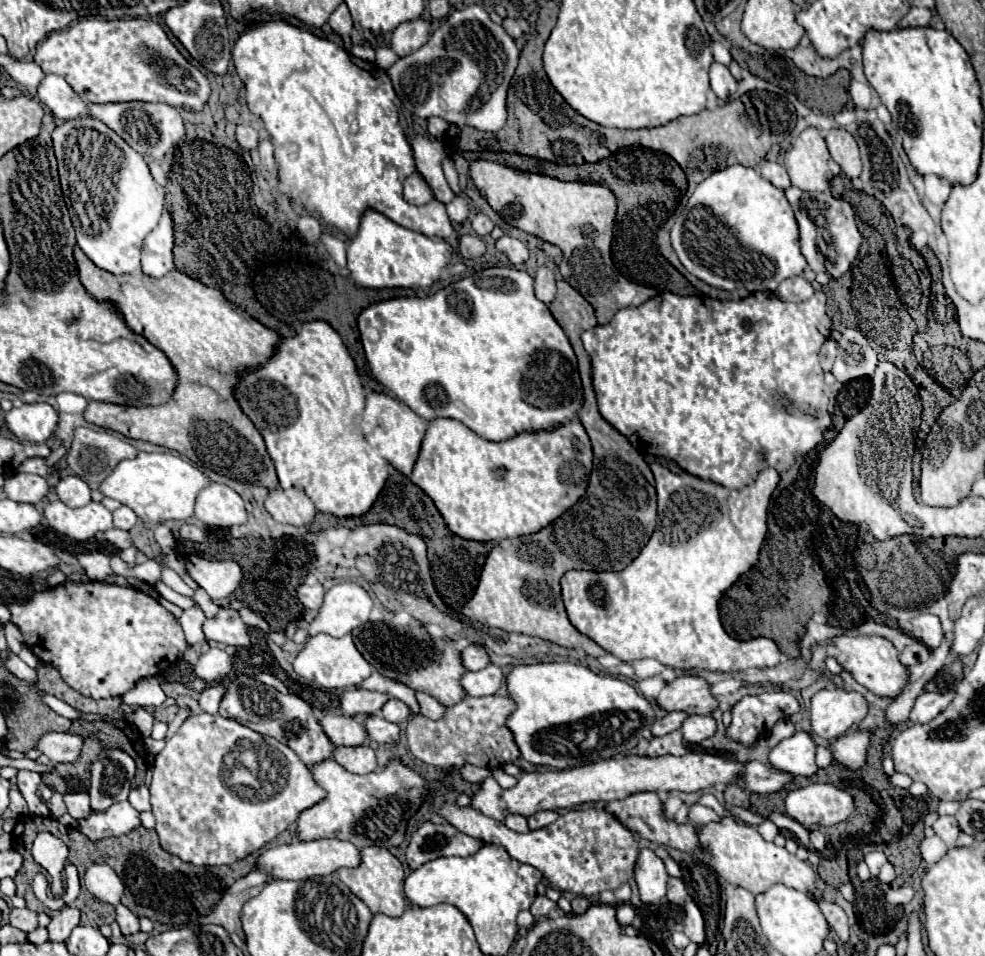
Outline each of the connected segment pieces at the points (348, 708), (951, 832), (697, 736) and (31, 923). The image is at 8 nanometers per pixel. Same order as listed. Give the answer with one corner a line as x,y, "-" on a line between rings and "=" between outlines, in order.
351,688
345,690
339,696
339,704
343,714
347,716
355,716
355,714
379,714
383,704
389,700
387,694
381,692
371,692
371,690
363,690
363,688
=
941,816
935,824
933,824
933,830
935,834
947,844
947,846
955,846
955,840
959,836
959,826
957,826
957,820
955,816
=
687,716
681,724
683,740
689,744
701,744
705,738
715,734
715,720
711,716
=
13,908
11,916
9,916
9,924
23,930
23,932
31,932
37,928
37,914
29,908

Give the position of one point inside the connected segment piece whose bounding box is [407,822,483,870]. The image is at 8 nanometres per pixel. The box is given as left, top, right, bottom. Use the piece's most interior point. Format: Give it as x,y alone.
431,840

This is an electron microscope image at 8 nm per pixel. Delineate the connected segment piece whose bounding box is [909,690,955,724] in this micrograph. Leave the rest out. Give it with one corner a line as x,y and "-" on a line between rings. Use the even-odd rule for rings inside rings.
923,692
919,694
919,698
915,700
915,706
909,714
909,720
913,724
927,724
931,722
939,712
943,712
949,704
951,698
955,696
955,692
945,692
945,694
931,694
931,692

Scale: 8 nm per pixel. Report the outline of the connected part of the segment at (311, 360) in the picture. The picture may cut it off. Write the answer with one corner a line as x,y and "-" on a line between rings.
307,322
297,336
281,338
269,362
243,374
235,388
235,398
263,434
281,488
301,488
319,512
337,518
363,516
375,504
389,478
389,462
375,450
369,426
363,422
365,388
357,366
341,336
327,322

